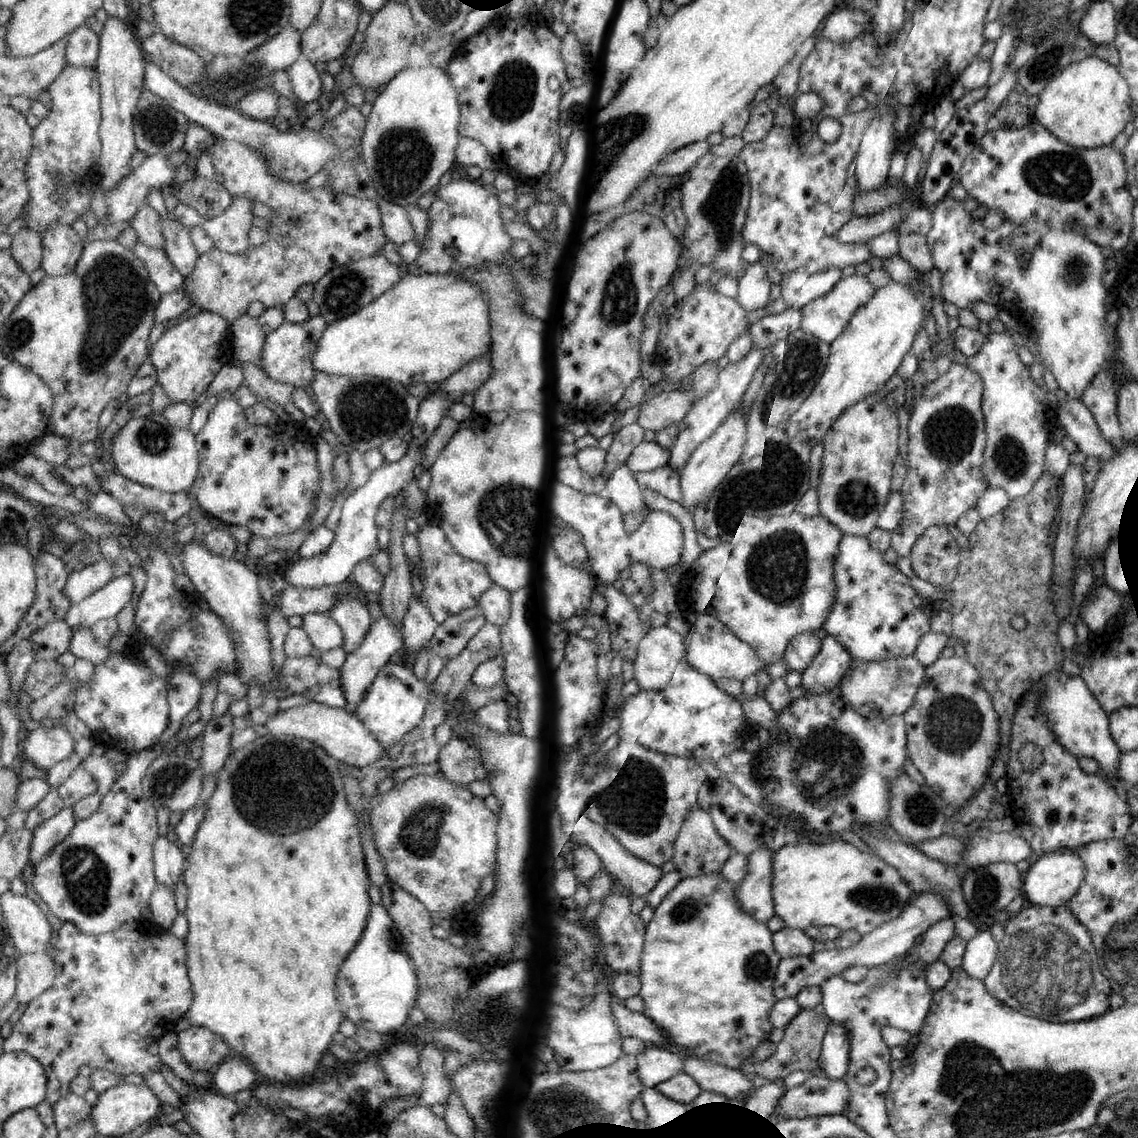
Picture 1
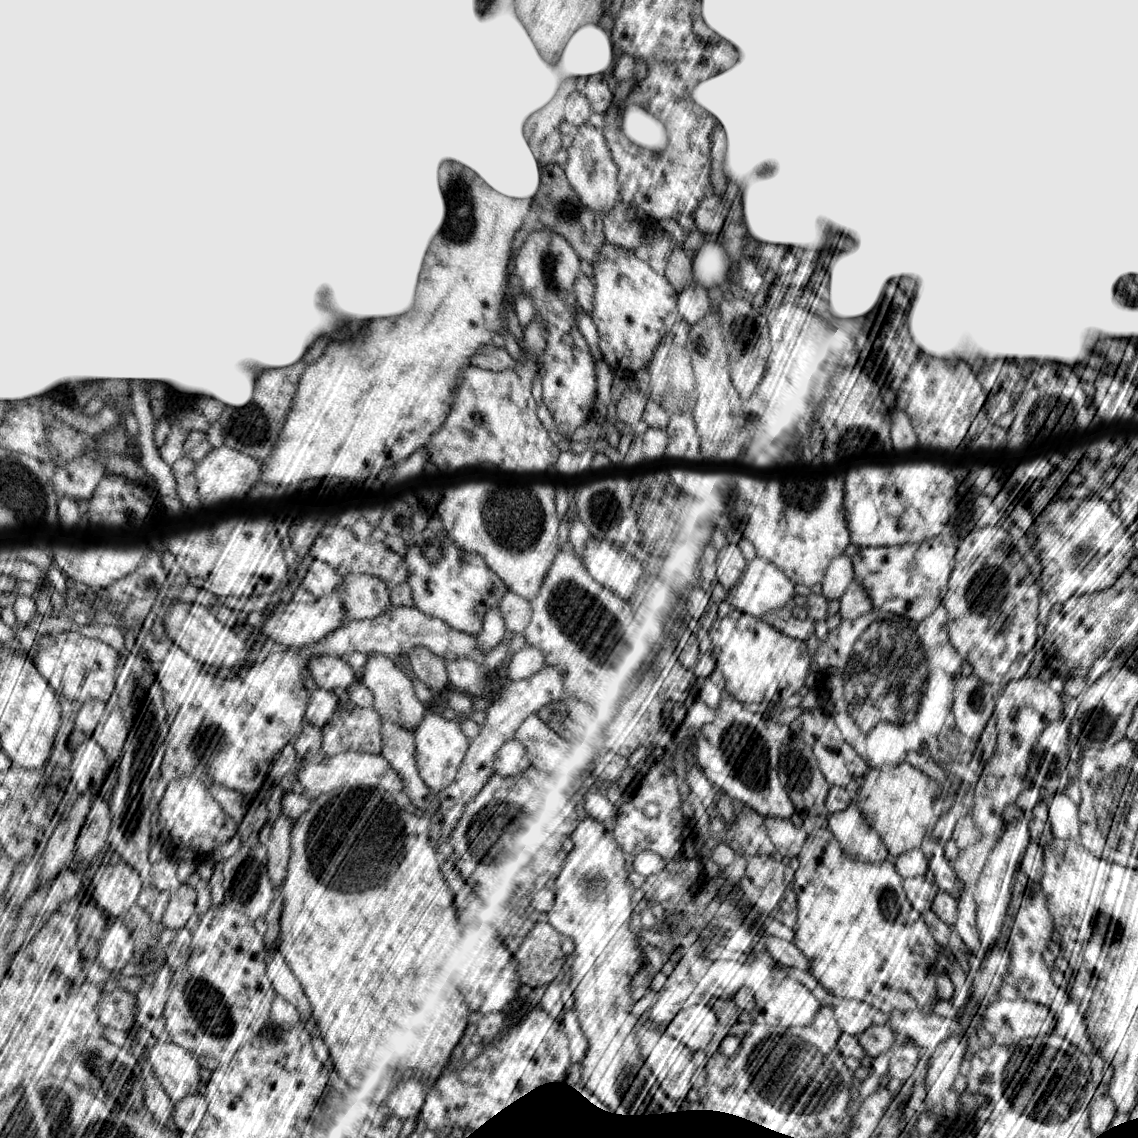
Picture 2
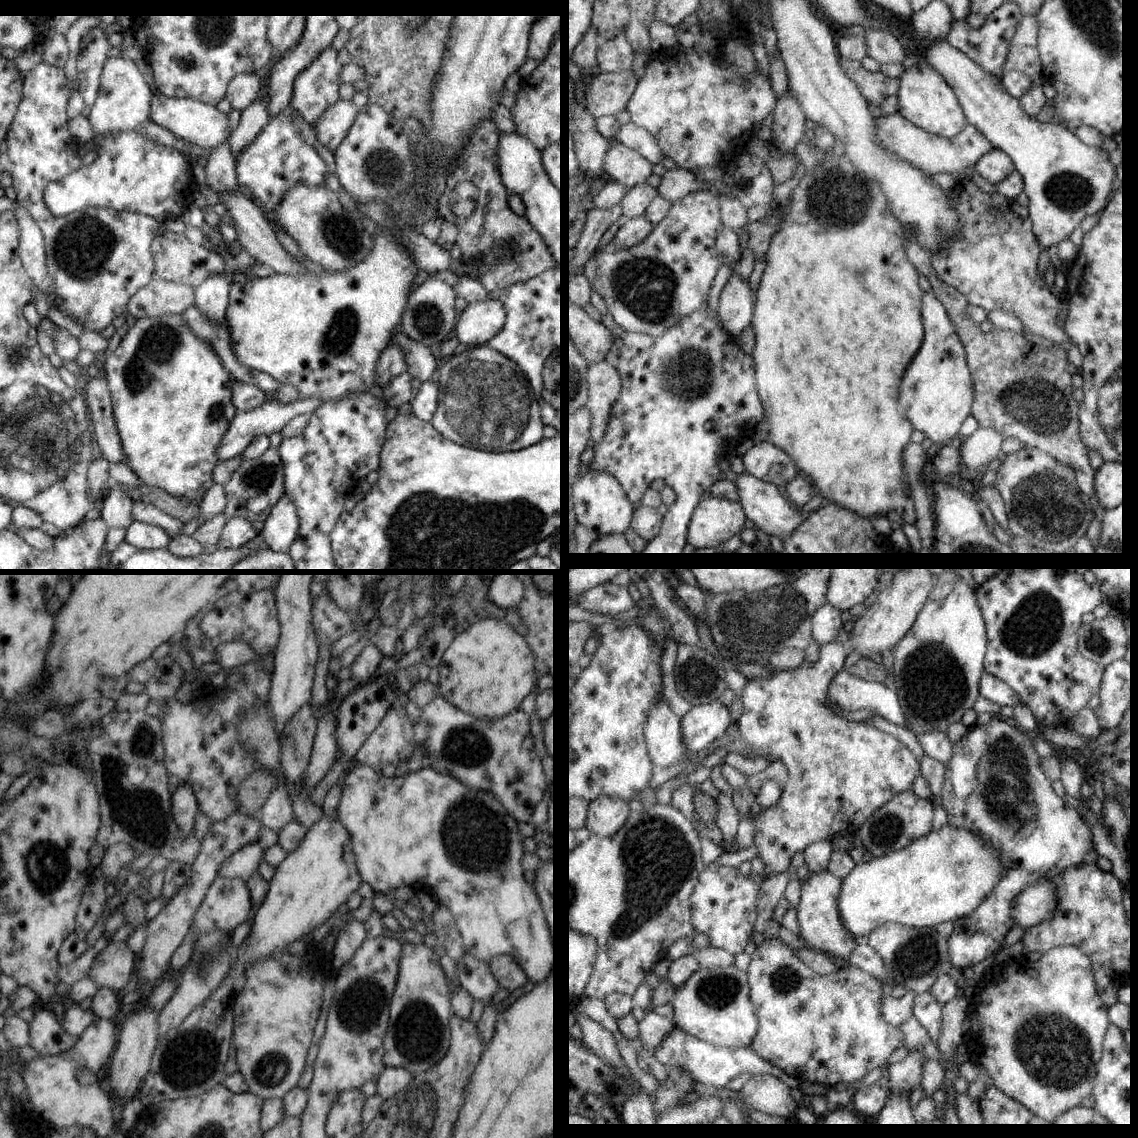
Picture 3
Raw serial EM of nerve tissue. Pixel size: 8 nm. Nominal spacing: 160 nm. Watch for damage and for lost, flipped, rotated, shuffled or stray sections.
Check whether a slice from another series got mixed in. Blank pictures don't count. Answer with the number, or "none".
none

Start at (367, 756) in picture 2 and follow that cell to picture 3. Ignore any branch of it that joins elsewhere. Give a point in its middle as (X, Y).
(931, 153)

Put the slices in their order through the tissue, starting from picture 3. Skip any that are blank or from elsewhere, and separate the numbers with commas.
3, 1, 2

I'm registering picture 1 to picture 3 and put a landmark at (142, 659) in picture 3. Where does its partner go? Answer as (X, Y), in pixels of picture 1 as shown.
(734, 105)

